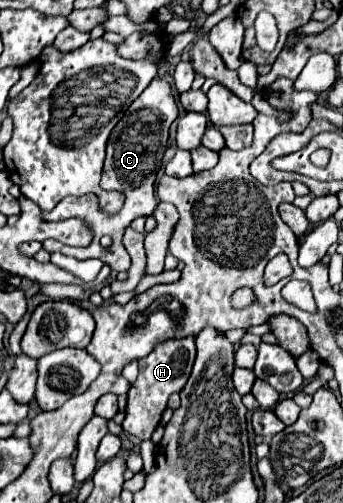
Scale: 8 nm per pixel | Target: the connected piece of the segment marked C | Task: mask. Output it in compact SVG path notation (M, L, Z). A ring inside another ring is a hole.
M153 78L151 84L143 90L143 94L127 108L125 116L119 120L119 124L115 126L115 130L111 132L109 142L107 142L107 156L105 156L105 166L103 166L103 176L101 176L101 188L117 190L117 192L125 194L123 208L115 214L105 214L99 208L99 198L93 194L87 194L81 198L75 198L75 196L63 198L53 210L43 212L43 220L59 222L59 220L67 220L67 218L81 218L91 226L91 230L95 232L95 238L93 238L91 246L87 246L87 248L71 248L71 246L65 246L65 244L49 238L49 240L45 240L45 250L61 252L61 254L73 256L77 260L97 258L97 260L109 264L115 272L129 270L131 258L129 258L127 250L123 248L121 238L123 238L125 228L135 218L153 214L155 206L159 204L159 198L155 196L155 180L157 180L157 172L161 168L161 158L165 154L169 126L177 118L177 114L179 112L177 112L177 104L171 94L169 82L163 78ZM105 234L109 234L113 238L113 246L109 246L109 248L103 248L99 244L99 238Z

